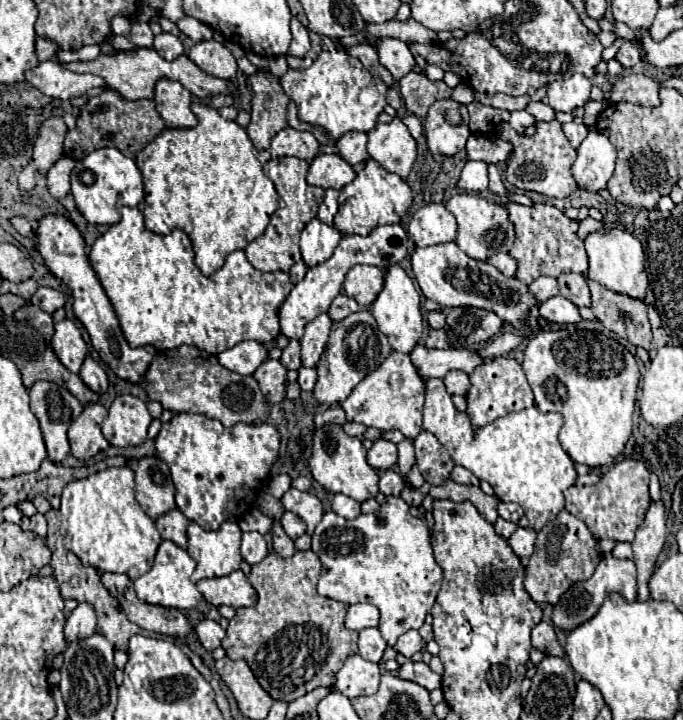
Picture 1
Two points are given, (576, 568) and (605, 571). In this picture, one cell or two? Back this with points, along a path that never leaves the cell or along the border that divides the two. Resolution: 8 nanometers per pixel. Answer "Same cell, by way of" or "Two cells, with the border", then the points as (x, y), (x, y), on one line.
Two cells, with the border (554, 605), (558, 603), (564, 592), (567, 592), (572, 587), (572, 584), (588, 580), (588, 578), (592, 577), (602, 556)

